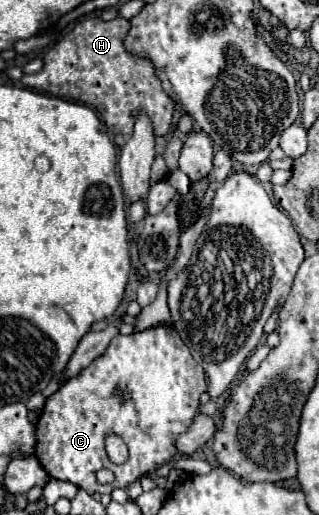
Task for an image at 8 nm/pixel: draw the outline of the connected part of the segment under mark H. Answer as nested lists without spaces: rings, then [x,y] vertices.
[[[83,19],[75,25],[71,33],[67,33],[45,53],[43,69],[35,75],[23,75],[21,81],[35,91],[93,107],[111,133],[121,133],[129,137],[135,113],[137,109],[143,109],[153,121],[155,135],[165,135],[171,127],[175,101],[163,91],[151,59],[131,55],[125,49],[123,39],[127,31],[127,19]]]

